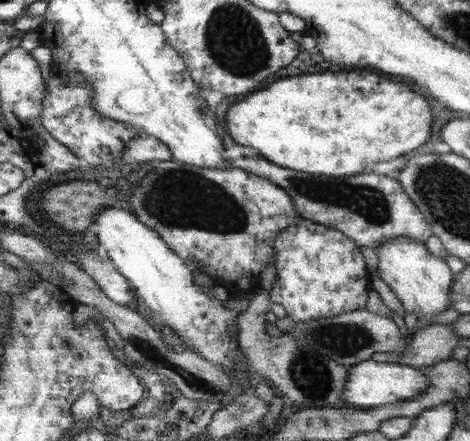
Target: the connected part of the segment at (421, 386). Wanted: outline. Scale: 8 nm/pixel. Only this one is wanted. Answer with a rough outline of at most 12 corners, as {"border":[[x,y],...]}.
{"border":[[369,359],[351,366],[344,401],[369,410],[423,396],[423,369]]}

